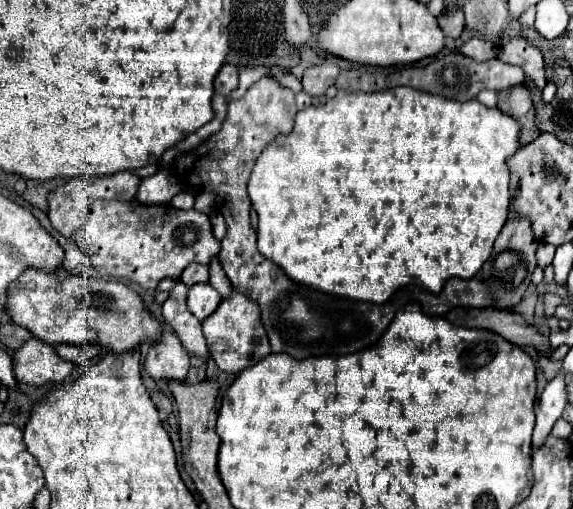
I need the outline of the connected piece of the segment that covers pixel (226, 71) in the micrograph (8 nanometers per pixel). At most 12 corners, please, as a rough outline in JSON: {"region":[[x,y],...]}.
{"region":[[225,64],[215,78],[215,92],[229,96],[239,84],[239,70]]}

